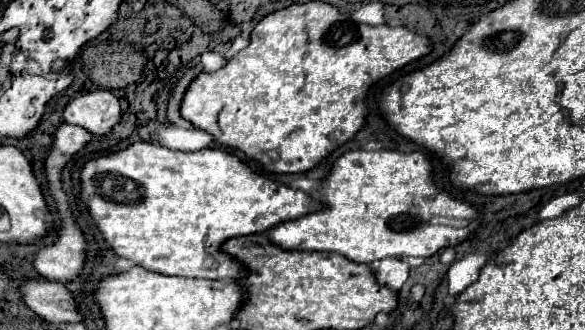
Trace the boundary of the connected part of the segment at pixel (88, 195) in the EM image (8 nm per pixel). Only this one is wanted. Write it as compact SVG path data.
M138 141L138 143L132 143L128 145L126 149L120 149L120 151L112 151L112 153L102 153L102 155L96 155L94 159L86 161L84 167L80 169L80 199L86 203L92 219L94 219L94 225L98 227L102 239L112 247L112 251L118 255L118 257L126 257L130 261L134 261L136 265L148 269L148 271L156 271L156 273L162 273L162 275L178 275L178 277L200 277L200 279L240 279L244 277L244 269L240 263L236 263L232 257L226 257L222 255L220 251L220 245L230 239L230 237L238 237L238 235L252 235L252 233L262 233L282 221L288 221L288 219L296 219L296 217L302 217L310 211L314 211L318 207L318 203L304 191L296 191L296 189L290 189L288 185L284 183L276 183L272 181L270 177L264 177L262 173L256 173L248 163L240 161L236 155L230 155L226 151L220 151L220 149L200 149L200 151L172 151L172 149L164 149L164 147L158 147L158 145L152 145L152 143L144 143L144 141Z

